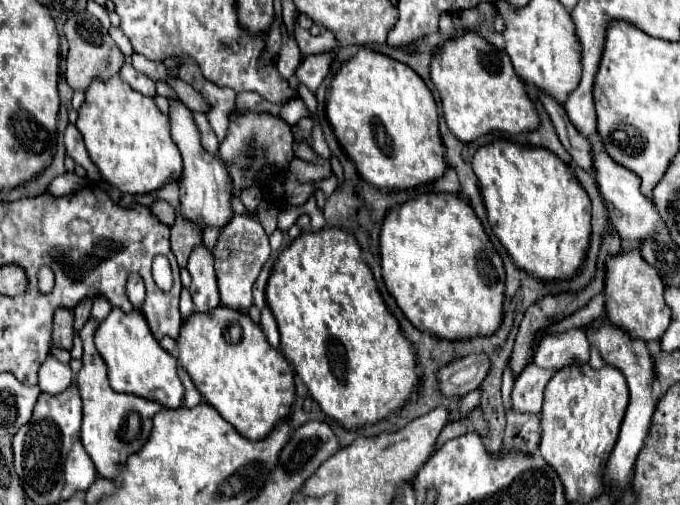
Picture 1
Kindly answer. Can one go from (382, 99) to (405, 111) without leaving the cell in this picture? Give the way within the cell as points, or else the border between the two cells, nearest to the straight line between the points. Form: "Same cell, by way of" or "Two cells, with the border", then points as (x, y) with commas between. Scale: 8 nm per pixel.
Same cell, by way of (391, 108)

